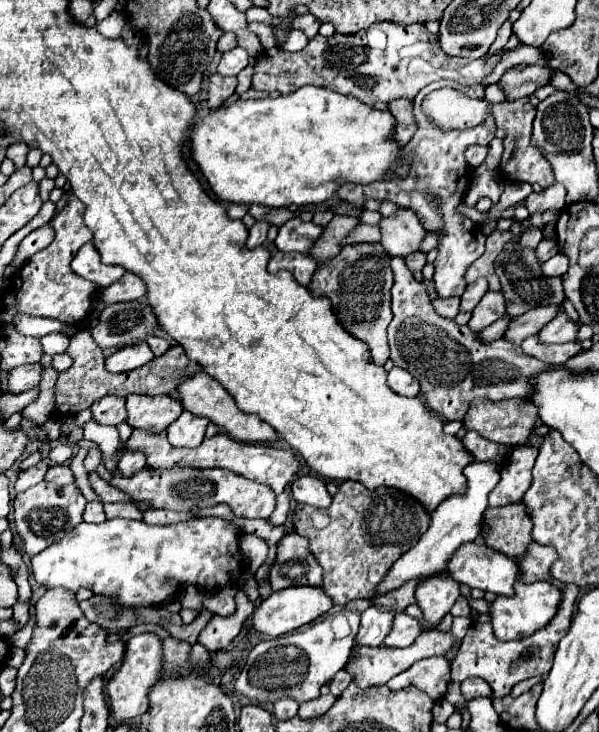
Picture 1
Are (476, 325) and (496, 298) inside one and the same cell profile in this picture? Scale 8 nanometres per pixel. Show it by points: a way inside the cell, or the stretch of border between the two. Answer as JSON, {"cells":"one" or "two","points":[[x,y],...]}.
{"cells":"one","points":[[478,317]]}

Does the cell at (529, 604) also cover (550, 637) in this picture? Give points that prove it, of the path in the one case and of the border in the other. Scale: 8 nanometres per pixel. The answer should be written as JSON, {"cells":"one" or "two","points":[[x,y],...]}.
{"cells":"two","points":[[491,622],[492,630],[500,641],[506,642],[531,637],[540,629],[545,629],[554,620],[556,613],[559,613],[563,595],[561,589]]}

